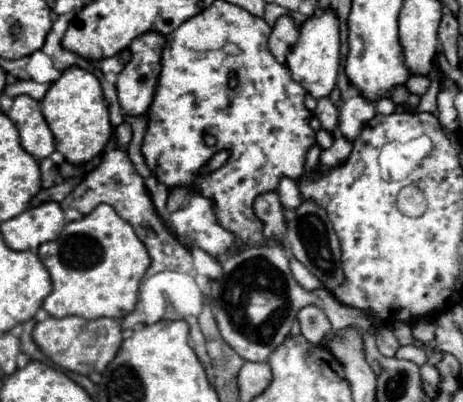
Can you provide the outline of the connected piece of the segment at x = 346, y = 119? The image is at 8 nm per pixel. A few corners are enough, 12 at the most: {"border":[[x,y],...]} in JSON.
{"border":[[354,93],[340,107],[338,131],[354,141],[376,115],[374,103]]}

